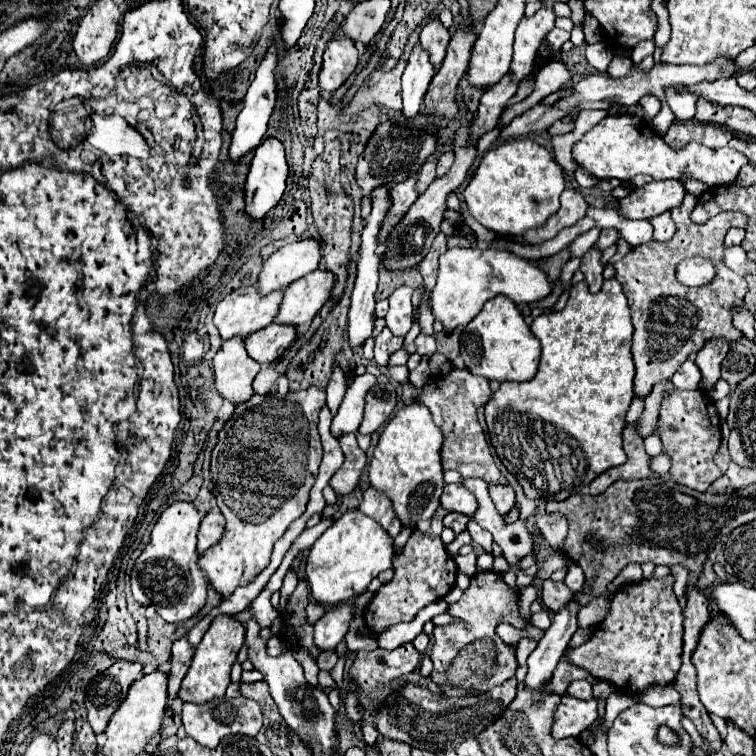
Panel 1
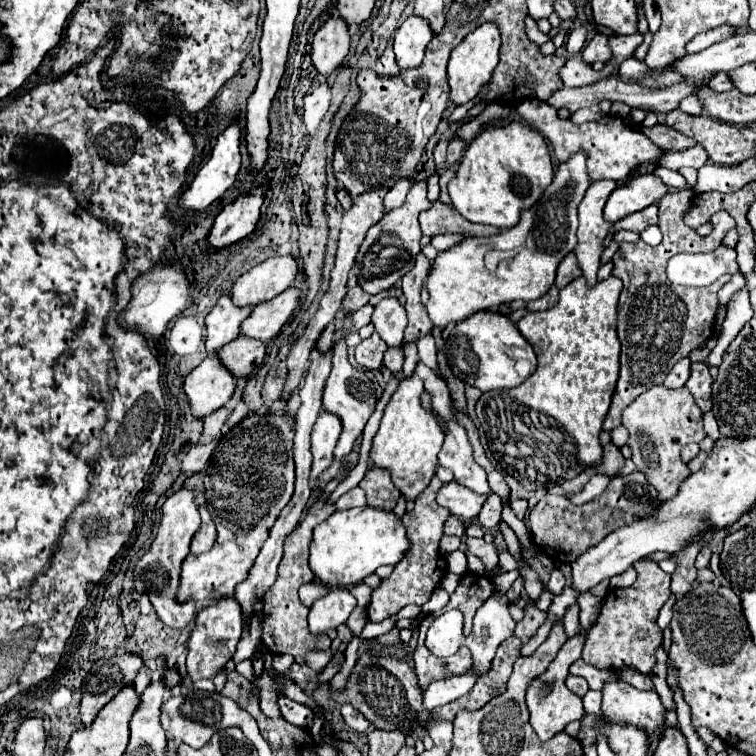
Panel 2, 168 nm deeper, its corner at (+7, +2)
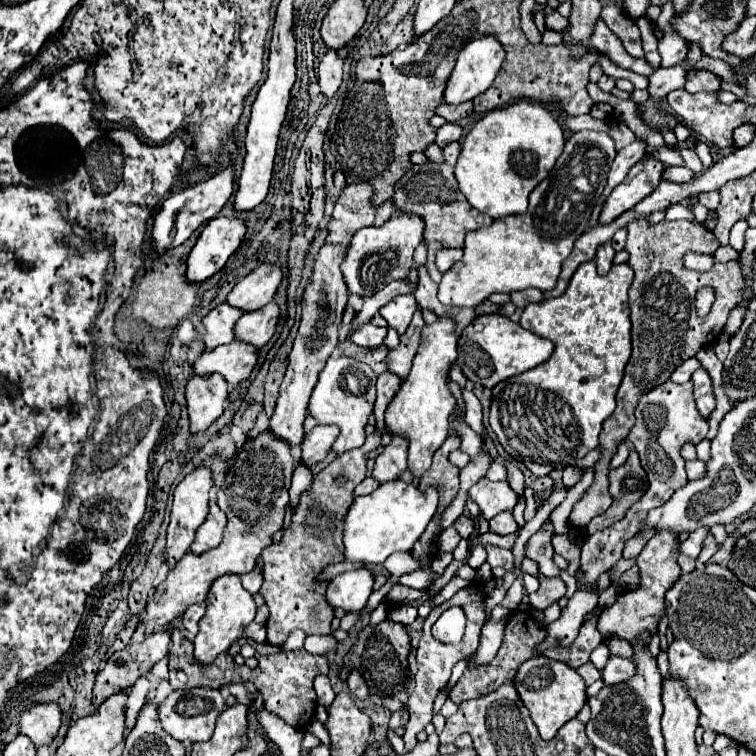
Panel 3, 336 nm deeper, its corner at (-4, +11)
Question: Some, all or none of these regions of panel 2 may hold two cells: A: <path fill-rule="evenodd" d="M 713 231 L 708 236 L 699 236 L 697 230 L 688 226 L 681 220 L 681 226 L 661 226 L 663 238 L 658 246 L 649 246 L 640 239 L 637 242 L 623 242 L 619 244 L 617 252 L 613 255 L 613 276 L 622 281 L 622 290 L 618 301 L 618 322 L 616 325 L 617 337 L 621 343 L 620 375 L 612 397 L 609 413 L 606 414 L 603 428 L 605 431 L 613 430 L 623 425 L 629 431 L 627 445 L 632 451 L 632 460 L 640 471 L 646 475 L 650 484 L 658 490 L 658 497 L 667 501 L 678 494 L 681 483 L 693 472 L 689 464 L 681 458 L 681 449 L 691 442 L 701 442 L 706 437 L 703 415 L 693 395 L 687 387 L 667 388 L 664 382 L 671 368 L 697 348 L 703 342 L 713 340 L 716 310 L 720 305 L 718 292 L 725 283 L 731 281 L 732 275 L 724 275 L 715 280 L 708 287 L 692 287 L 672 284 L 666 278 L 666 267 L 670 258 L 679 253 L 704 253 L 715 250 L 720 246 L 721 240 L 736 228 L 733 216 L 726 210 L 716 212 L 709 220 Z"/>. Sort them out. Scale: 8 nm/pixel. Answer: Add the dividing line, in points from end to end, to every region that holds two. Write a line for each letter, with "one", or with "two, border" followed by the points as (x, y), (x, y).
A: two, border (661, 383), (649, 387), (622, 412), (622, 423)

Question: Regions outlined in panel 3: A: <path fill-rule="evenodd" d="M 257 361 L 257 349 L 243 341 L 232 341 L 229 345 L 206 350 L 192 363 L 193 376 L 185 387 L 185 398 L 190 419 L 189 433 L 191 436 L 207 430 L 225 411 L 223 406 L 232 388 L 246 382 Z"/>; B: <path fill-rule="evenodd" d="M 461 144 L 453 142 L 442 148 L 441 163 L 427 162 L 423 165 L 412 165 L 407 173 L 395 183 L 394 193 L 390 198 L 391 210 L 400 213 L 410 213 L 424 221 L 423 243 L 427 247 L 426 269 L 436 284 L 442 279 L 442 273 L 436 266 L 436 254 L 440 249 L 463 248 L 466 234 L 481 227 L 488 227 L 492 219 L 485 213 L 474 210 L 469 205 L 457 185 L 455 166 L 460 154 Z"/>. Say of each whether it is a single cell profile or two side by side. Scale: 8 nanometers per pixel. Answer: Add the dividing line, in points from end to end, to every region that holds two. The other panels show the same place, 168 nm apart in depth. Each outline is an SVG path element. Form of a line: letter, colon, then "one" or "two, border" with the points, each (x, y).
A: two, border (193, 376), (206, 377), (217, 373), (230, 388)
B: one

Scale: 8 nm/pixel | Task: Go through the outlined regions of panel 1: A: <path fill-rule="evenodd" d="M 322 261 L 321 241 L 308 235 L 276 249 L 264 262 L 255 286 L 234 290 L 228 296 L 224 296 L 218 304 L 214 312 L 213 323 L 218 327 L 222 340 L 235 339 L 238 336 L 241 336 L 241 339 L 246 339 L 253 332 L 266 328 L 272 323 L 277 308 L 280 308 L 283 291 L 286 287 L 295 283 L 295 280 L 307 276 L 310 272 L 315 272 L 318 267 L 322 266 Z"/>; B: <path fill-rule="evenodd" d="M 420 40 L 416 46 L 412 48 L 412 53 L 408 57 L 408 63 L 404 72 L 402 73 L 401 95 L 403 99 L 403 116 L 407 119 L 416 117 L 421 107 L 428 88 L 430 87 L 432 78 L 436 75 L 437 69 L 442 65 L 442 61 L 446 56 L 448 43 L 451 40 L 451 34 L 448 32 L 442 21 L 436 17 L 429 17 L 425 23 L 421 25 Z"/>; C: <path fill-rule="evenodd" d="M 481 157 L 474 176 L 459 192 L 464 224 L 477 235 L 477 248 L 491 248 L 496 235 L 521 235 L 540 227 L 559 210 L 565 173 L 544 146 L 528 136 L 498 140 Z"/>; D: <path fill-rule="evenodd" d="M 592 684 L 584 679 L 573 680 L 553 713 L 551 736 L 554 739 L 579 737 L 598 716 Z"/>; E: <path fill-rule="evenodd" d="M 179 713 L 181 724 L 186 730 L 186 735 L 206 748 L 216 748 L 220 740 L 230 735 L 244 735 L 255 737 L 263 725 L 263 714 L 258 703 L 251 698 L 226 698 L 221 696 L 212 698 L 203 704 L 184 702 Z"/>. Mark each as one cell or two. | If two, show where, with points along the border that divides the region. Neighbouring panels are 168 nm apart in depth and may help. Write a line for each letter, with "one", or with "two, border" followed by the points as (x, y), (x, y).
A: two, border (254, 286), (256, 292), (261, 296), (274, 290), (282, 291)
B: two, border (420, 41), (429, 55), (436, 69)
C: two, border (460, 196), (465, 202), (469, 213), (496, 234)
D: two, border (566, 693), (580, 699), (593, 697)
E: one

